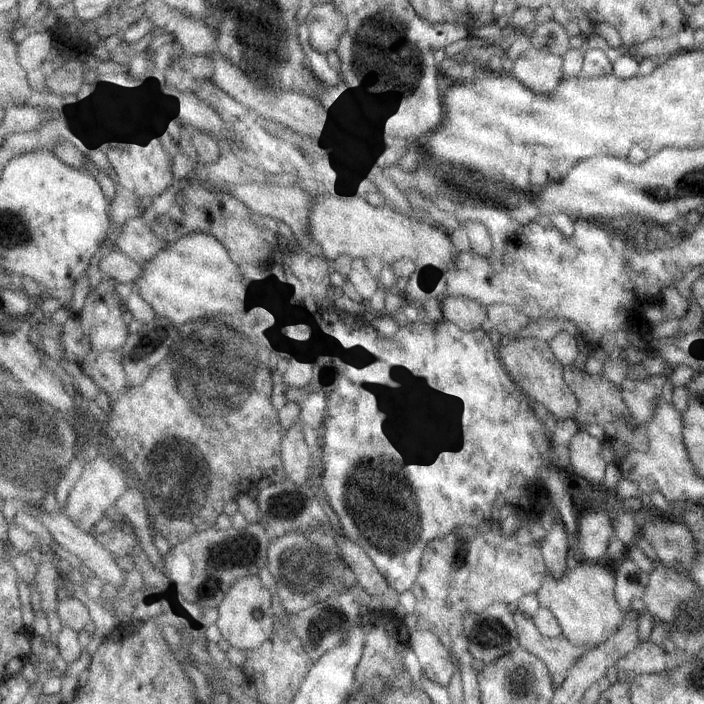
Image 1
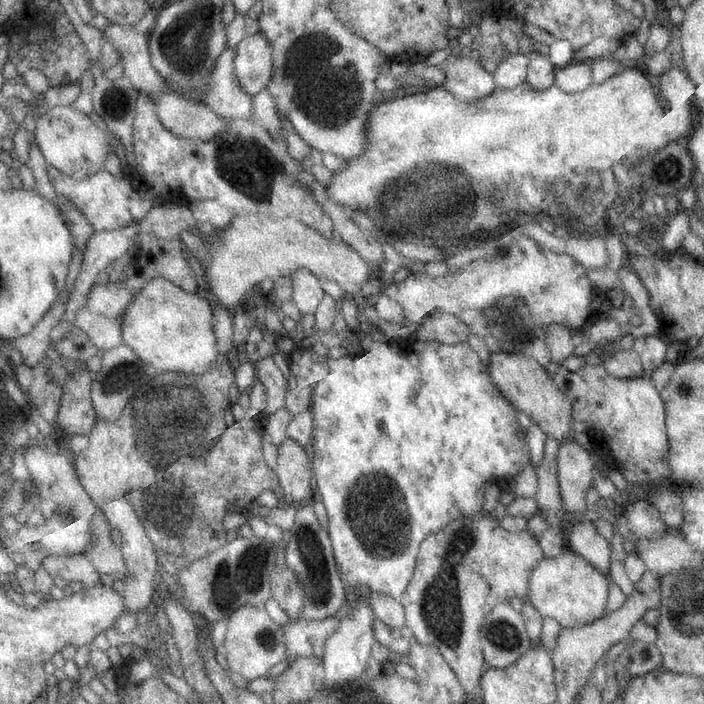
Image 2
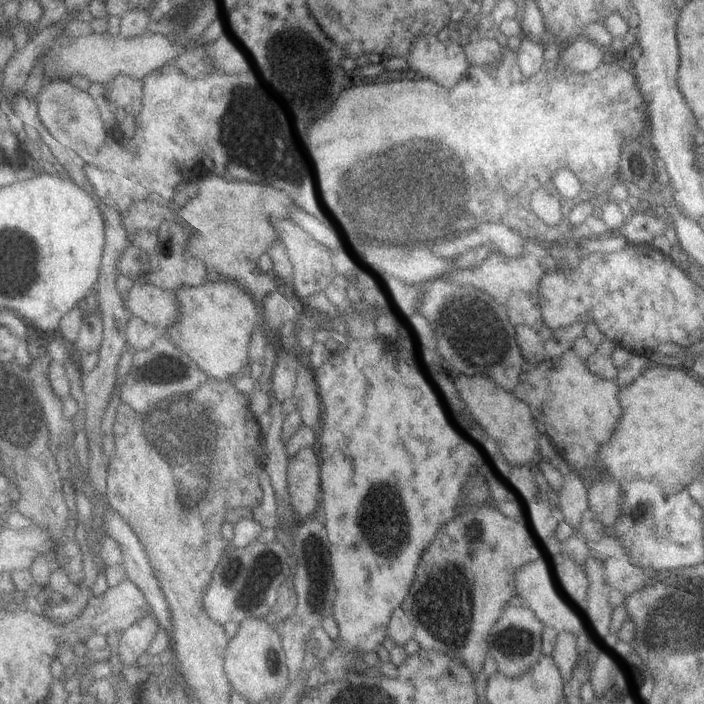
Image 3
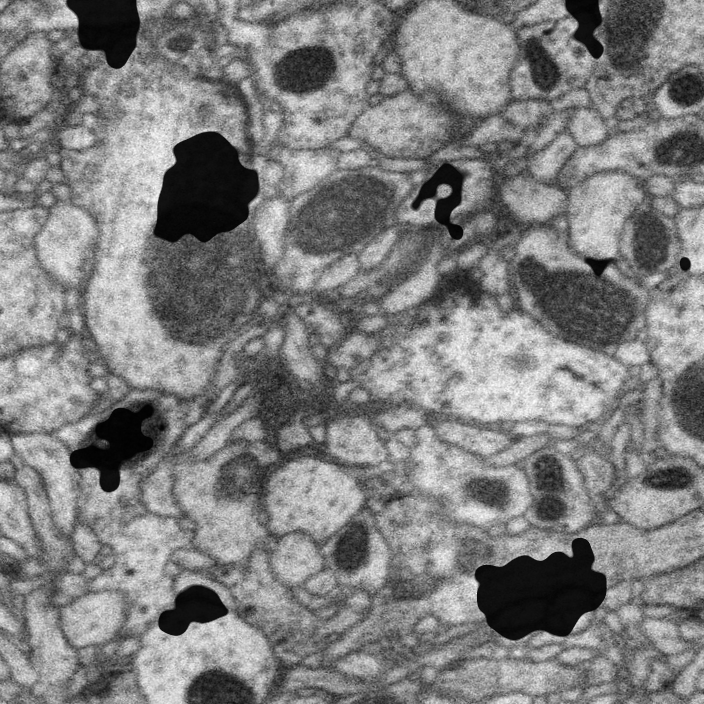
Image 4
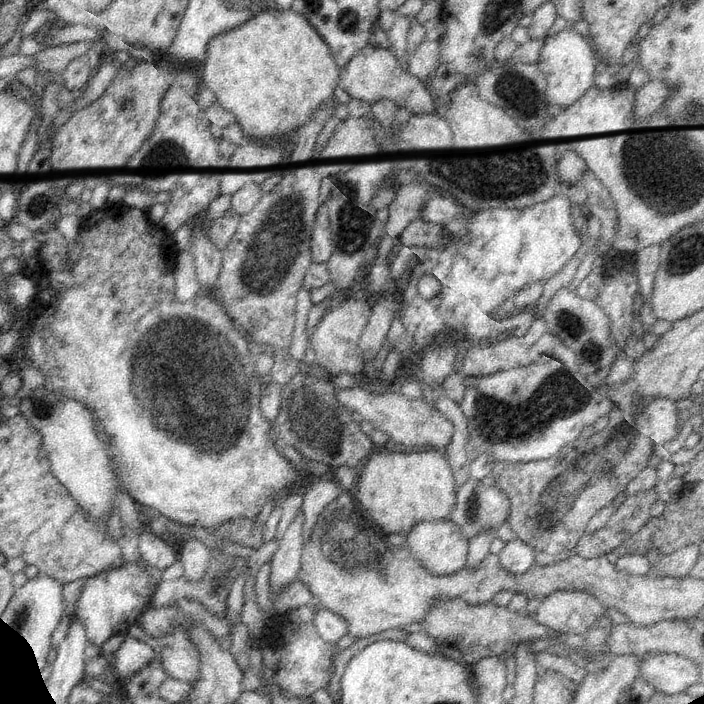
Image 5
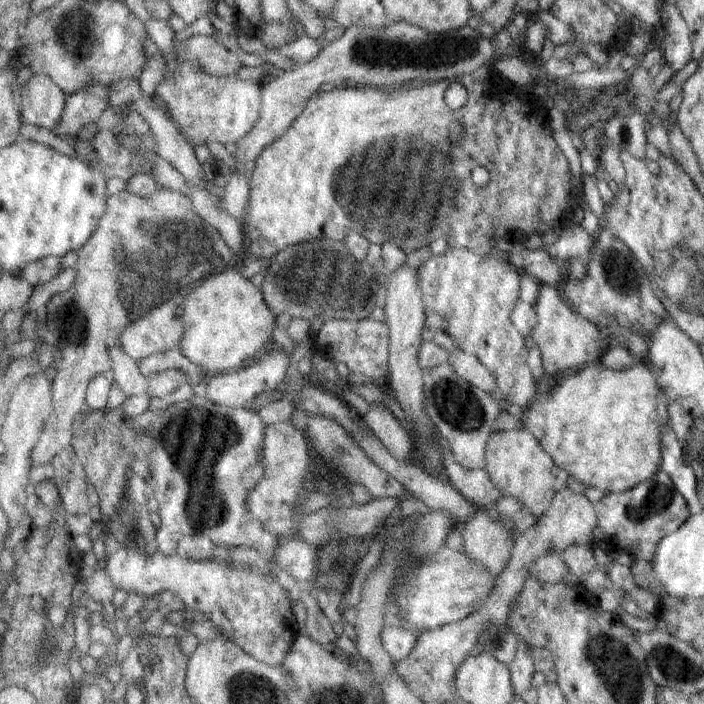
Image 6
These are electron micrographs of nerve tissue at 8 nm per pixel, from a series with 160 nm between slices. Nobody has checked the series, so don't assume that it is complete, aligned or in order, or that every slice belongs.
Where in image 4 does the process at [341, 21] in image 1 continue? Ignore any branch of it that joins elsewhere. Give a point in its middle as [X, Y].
[51, 457]

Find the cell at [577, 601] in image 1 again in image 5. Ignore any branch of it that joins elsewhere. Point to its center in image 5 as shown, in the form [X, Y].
[484, 135]

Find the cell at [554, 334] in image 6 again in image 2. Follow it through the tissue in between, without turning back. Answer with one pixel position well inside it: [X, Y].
[626, 419]

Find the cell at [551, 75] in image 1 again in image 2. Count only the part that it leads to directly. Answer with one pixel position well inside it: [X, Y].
[466, 78]

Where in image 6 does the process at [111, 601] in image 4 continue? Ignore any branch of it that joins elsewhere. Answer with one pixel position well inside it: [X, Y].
[42, 103]

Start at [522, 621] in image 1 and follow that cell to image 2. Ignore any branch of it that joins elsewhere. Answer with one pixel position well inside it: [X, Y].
[578, 649]

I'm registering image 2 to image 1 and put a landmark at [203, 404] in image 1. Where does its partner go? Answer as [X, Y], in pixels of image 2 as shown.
[173, 443]

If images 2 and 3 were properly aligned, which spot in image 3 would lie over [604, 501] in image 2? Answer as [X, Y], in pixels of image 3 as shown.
[570, 508]

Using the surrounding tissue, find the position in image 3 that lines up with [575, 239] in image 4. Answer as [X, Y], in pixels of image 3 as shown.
[510, 564]

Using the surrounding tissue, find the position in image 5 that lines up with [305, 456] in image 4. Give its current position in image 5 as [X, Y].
[383, 466]

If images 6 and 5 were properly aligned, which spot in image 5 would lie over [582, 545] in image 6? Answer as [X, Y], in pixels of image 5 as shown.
[396, 62]

